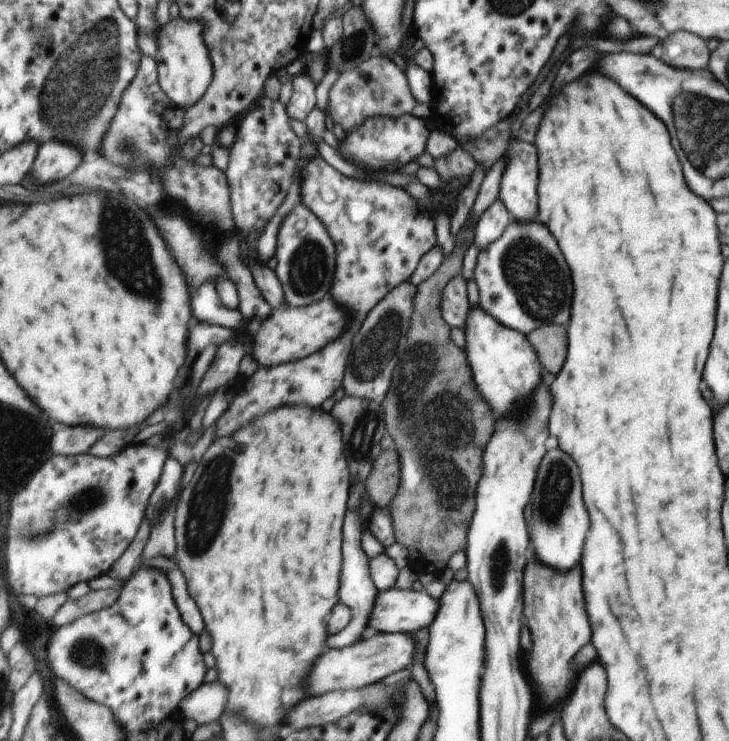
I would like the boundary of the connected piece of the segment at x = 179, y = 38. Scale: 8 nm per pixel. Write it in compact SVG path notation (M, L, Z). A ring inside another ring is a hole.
M181 16L170 18L158 30L158 51L154 59L158 64L160 84L171 100L185 110L205 95L214 79L214 63L205 42L205 30L200 20L187 20Z

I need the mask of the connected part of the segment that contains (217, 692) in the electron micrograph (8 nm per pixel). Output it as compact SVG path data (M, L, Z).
M223 682L203 684L197 691L191 692L179 704L179 714L185 719L196 720L199 725L219 720L225 712L229 700L229 688Z

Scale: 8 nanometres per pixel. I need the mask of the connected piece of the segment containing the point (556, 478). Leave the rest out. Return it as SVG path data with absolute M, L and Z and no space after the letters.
M559 447L545 452L539 461L531 504L533 557L543 560L543 564L551 564L551 568L569 570L579 562L589 520L585 506L581 502L581 484L577 466L565 452L559 450Z

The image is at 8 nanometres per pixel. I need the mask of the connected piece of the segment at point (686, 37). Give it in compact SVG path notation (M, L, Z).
M672 32L660 44L662 49L659 59L672 67L698 71L707 66L707 46L695 34Z

